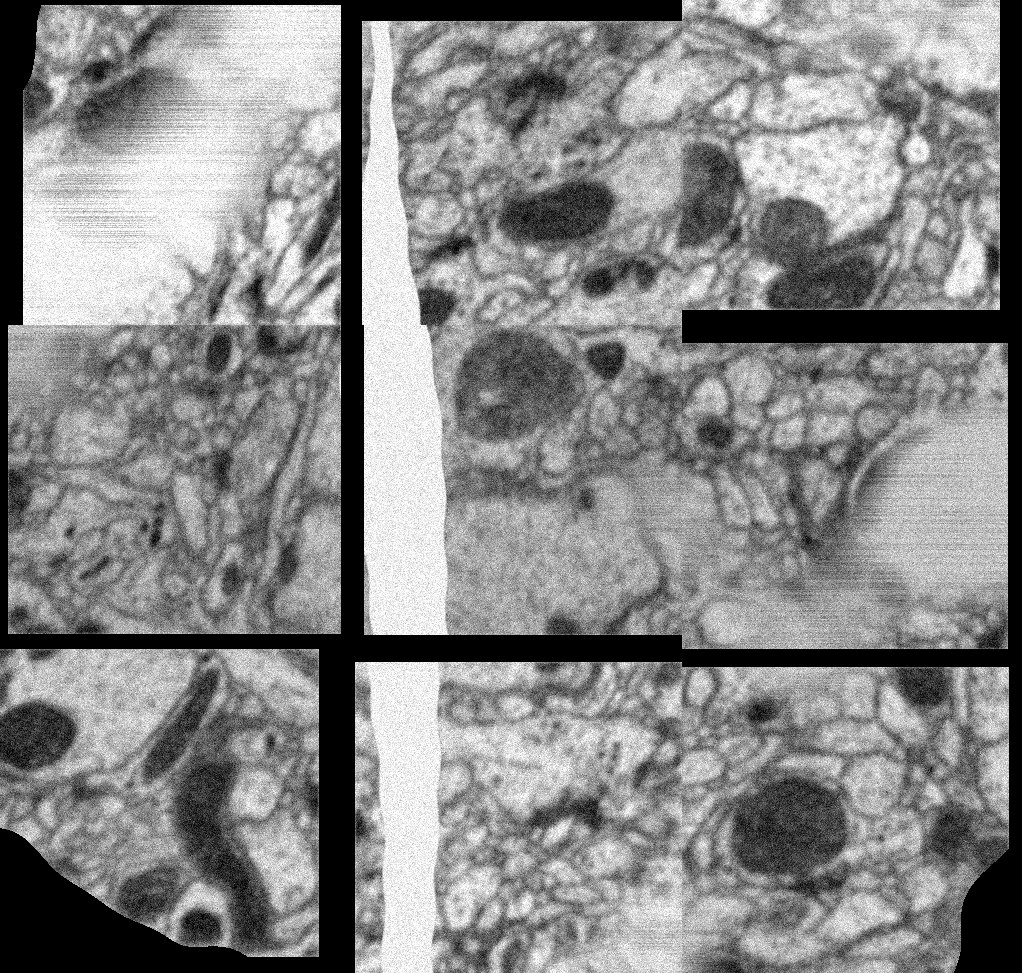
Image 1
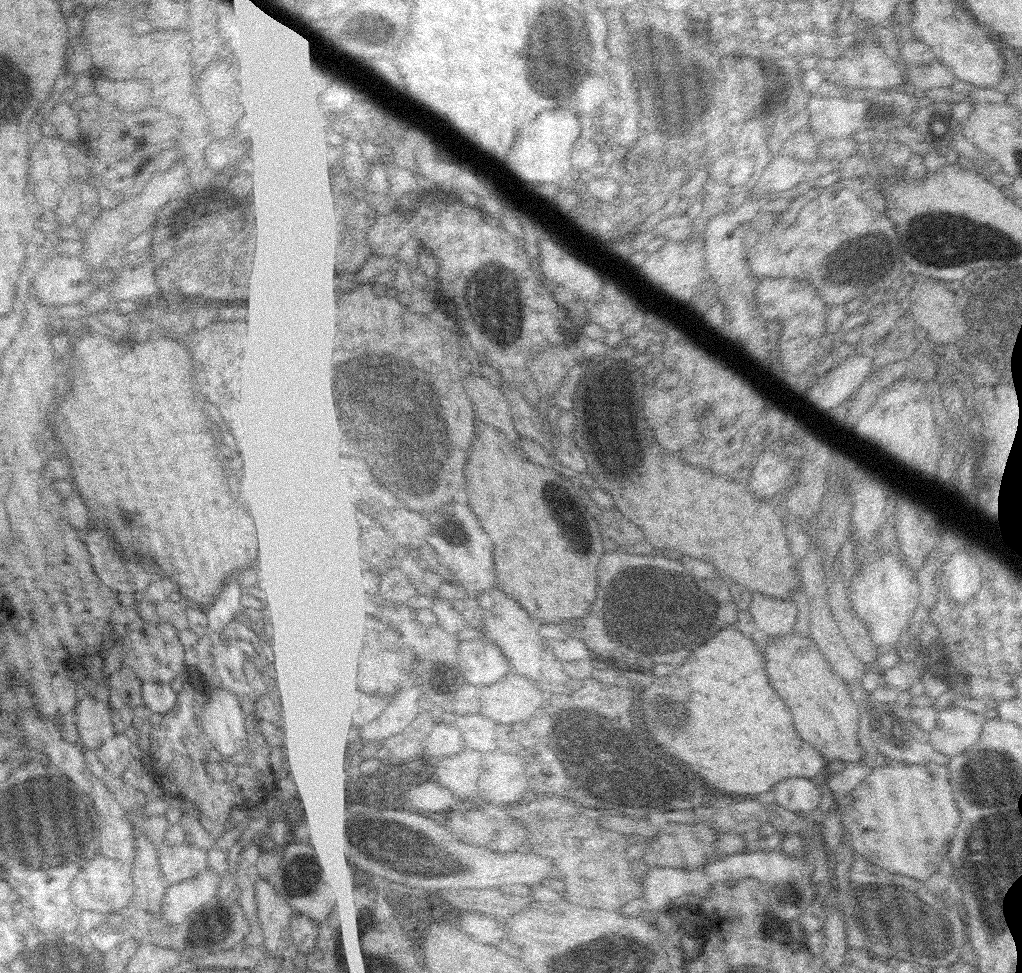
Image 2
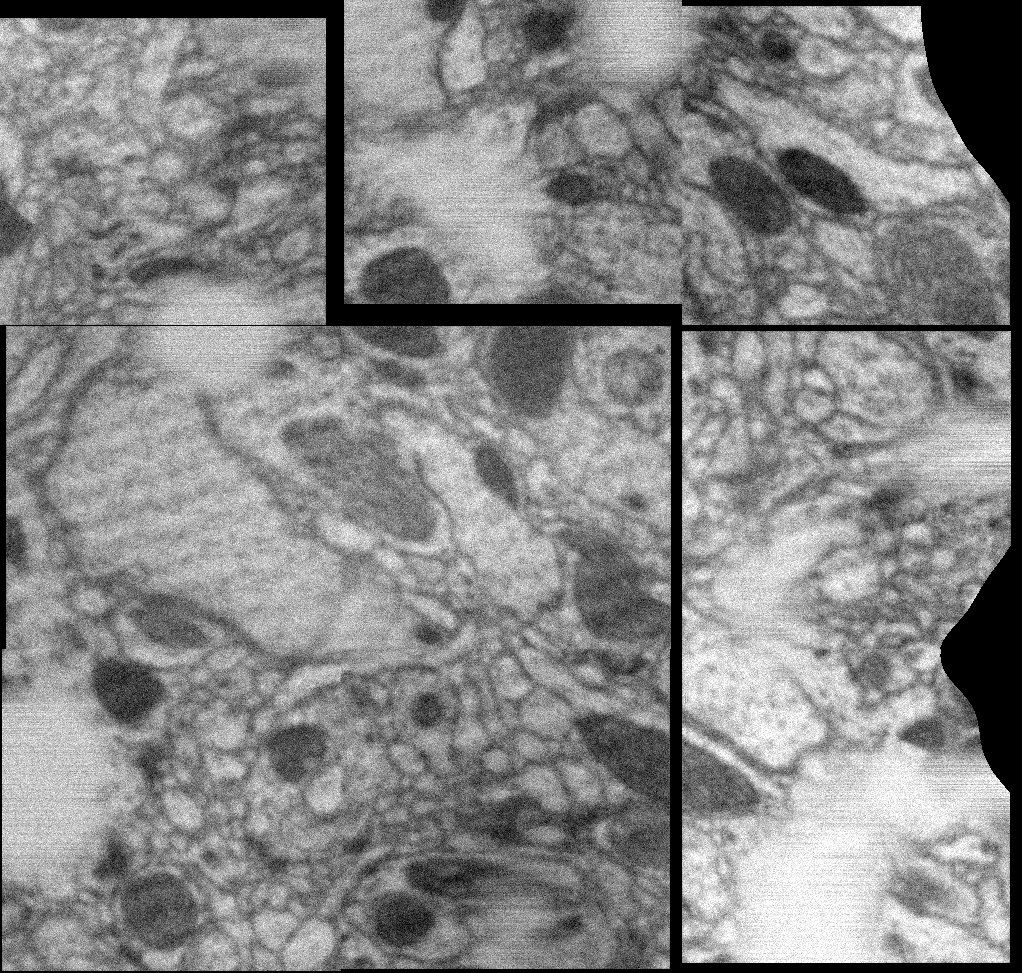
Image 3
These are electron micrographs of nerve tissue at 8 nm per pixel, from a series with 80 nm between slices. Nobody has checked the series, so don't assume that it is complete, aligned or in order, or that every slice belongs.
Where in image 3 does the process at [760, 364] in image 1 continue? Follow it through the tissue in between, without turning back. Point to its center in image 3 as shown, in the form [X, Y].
[548, 716]

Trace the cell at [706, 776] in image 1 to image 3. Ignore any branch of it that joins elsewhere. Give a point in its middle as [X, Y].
[181, 809]

